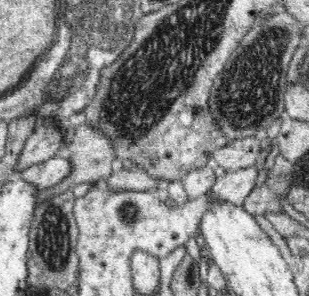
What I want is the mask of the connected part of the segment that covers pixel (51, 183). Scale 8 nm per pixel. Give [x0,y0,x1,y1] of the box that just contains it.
[18,153,72,191]

